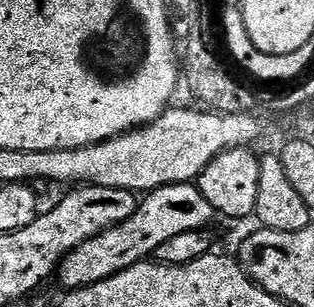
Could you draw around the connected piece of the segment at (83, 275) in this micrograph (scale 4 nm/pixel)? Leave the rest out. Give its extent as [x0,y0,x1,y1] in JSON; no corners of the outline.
[60,183,216,290]

